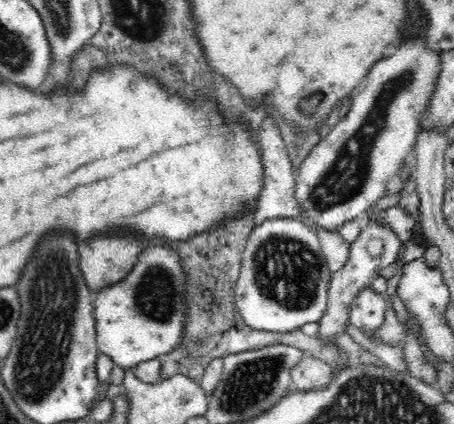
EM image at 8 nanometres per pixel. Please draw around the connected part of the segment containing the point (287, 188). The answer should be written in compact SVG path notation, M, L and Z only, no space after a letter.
M266 117L262 129L260 129L260 147L262 147L262 161L264 161L264 177L268 181L268 185L264 185L260 189L258 195L257 207L254 213L254 223L262 223L266 219L274 219L278 217L300 218L301 210L298 208L296 198L294 198L294 178L292 174L292 166L286 155L286 147L284 141L280 137L280 131L276 129L276 123L272 117Z

